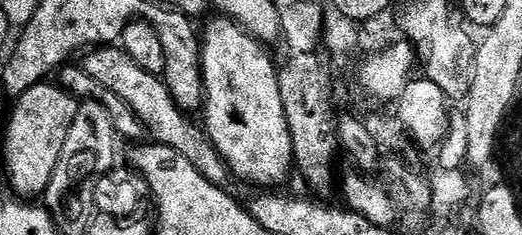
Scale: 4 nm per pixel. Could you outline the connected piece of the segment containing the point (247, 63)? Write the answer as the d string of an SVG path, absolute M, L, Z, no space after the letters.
M246 35L240 36L240 41L207 41L204 40L201 45L203 55L203 90L205 92L205 114L207 113L207 121L205 120L205 128L207 137L215 145L215 150L223 156L223 161L227 164L228 170L232 174L235 173L243 181L248 181L251 185L259 185L264 190L271 191L276 187L283 187L287 181L287 176L293 173L295 164L295 156L293 155L293 143L289 135L289 123L285 115L285 107L281 103L281 87L279 86L279 71L276 62L271 62L268 46L261 41L256 41L253 37Z

